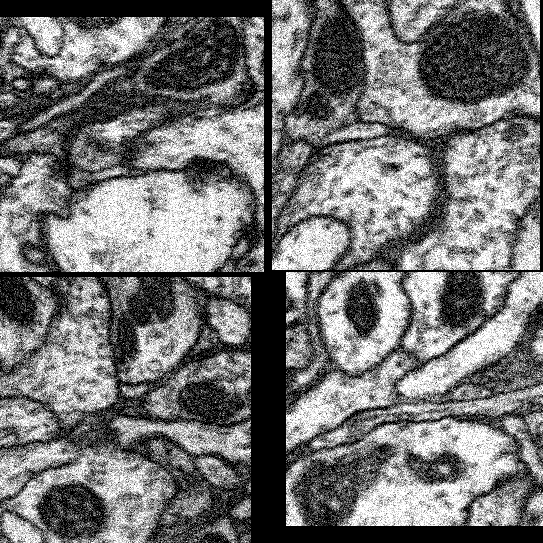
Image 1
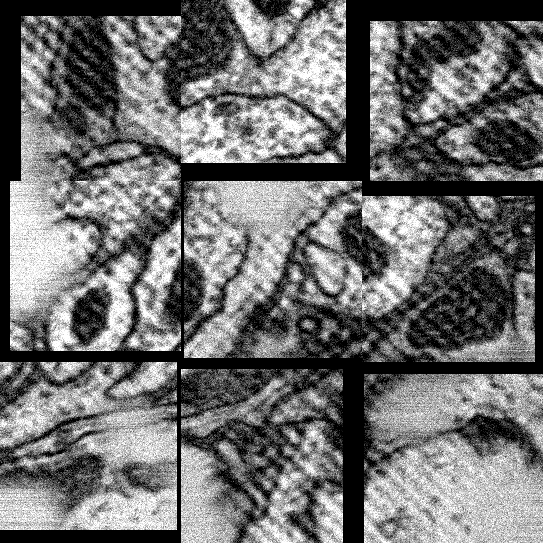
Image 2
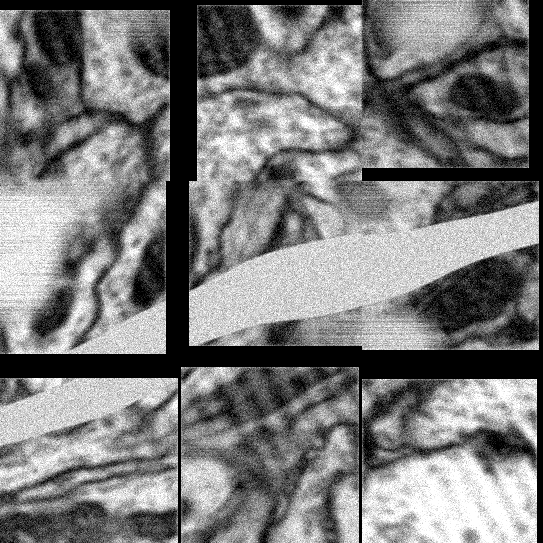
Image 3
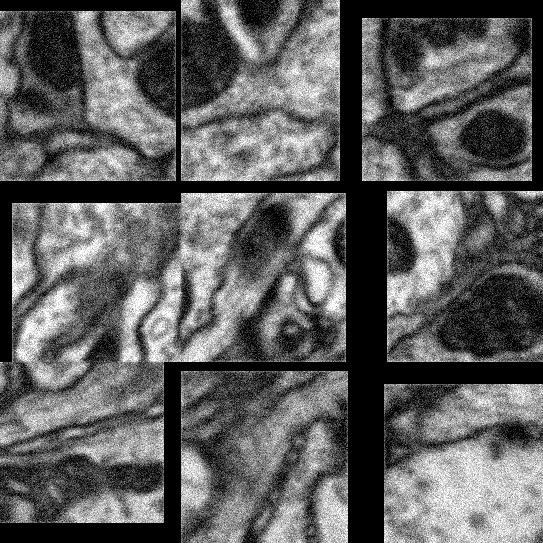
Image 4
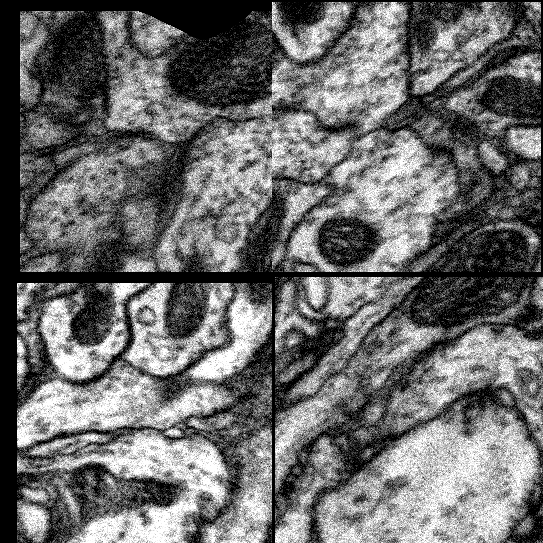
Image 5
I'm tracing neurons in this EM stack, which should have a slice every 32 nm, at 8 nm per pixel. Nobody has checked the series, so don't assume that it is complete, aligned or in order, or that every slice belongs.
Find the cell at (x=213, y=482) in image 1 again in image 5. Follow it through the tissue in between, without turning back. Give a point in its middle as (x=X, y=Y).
(x=496, y=163)

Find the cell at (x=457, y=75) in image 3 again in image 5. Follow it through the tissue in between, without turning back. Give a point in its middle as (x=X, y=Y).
(x=525, y=90)

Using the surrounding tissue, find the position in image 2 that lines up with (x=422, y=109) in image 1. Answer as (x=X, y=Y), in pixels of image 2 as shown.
(x=172, y=126)

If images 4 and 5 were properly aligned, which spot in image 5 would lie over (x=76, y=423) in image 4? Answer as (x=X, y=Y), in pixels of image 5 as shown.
(x=95, y=428)

